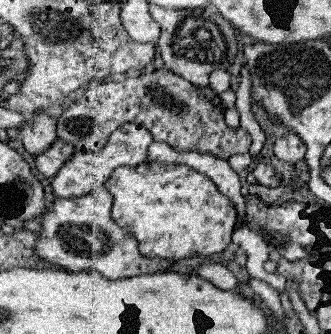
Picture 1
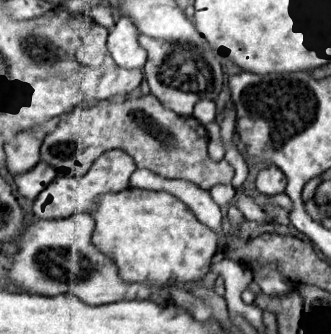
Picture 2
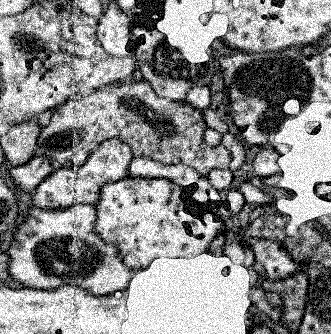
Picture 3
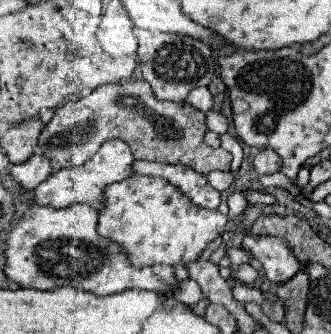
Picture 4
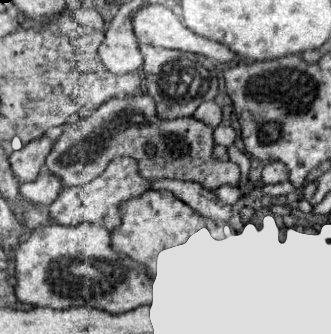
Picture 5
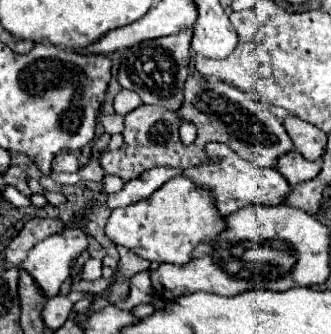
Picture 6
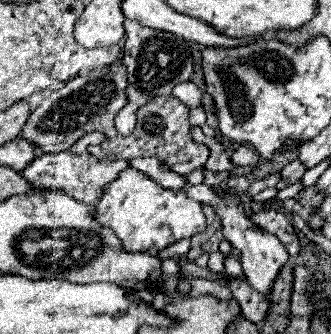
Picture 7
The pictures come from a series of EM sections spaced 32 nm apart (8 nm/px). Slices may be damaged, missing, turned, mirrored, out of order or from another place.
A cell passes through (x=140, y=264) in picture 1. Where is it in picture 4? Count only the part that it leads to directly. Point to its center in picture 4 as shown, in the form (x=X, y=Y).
(x=51, y=248)

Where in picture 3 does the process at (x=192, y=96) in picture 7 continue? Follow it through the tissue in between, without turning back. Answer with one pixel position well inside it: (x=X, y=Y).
(x=200, y=97)

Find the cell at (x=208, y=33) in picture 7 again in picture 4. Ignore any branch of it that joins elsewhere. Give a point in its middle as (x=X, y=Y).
(x=149, y=7)

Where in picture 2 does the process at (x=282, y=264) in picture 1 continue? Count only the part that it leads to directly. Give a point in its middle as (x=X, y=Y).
(x=288, y=308)

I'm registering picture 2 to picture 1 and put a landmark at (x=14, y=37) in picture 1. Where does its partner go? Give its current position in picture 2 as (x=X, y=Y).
(x=0, y=58)

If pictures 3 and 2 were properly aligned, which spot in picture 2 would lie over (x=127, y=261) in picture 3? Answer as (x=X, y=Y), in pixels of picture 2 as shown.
(x=124, y=273)

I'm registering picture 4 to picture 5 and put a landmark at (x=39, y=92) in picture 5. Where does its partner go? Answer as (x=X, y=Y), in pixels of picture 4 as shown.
(x=34, y=72)

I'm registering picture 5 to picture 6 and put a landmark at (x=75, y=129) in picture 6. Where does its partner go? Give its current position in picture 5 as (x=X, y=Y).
(x=262, y=140)

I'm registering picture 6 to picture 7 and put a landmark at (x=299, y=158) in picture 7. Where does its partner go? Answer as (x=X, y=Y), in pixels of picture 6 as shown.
(x=12, y=165)

